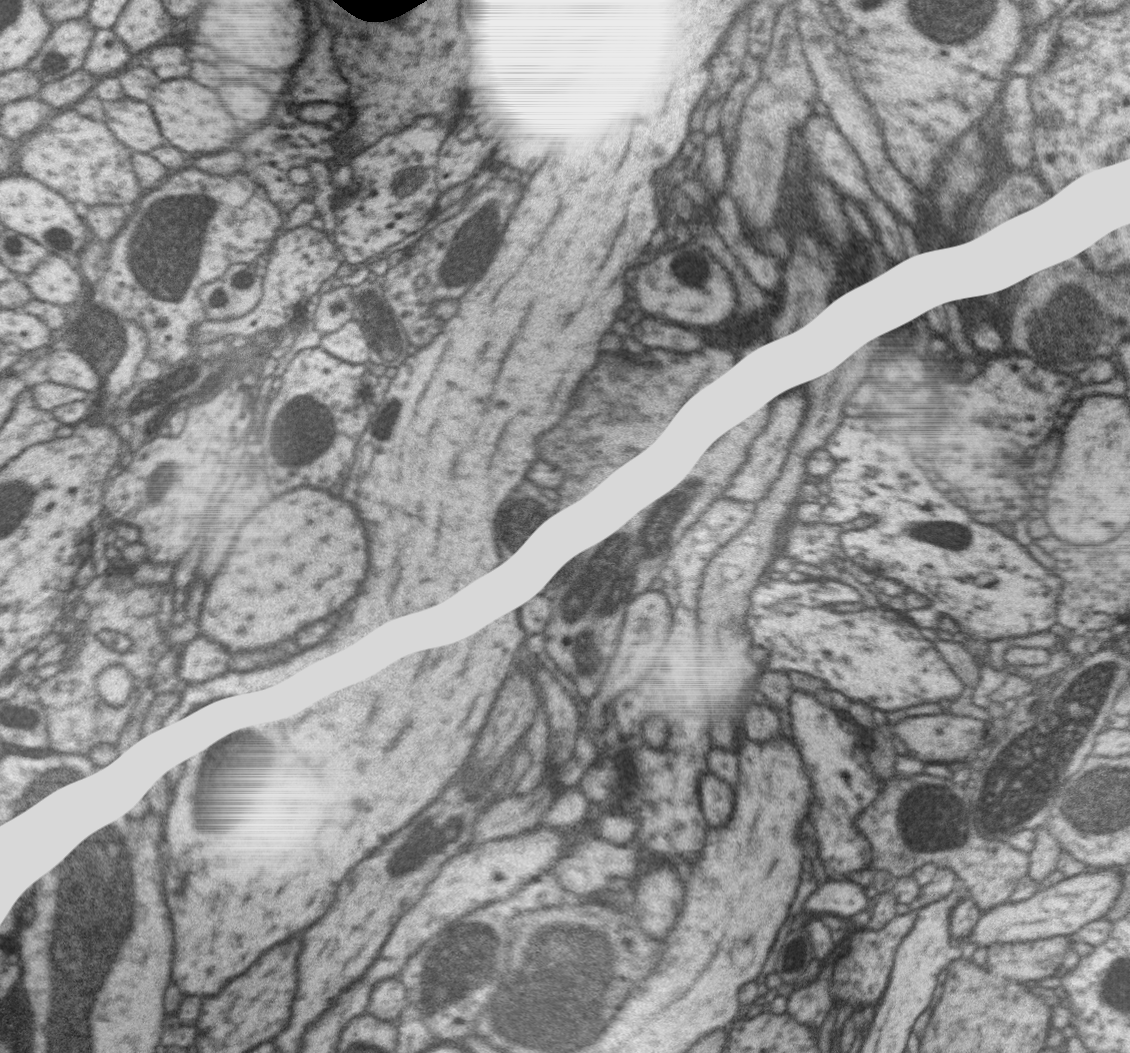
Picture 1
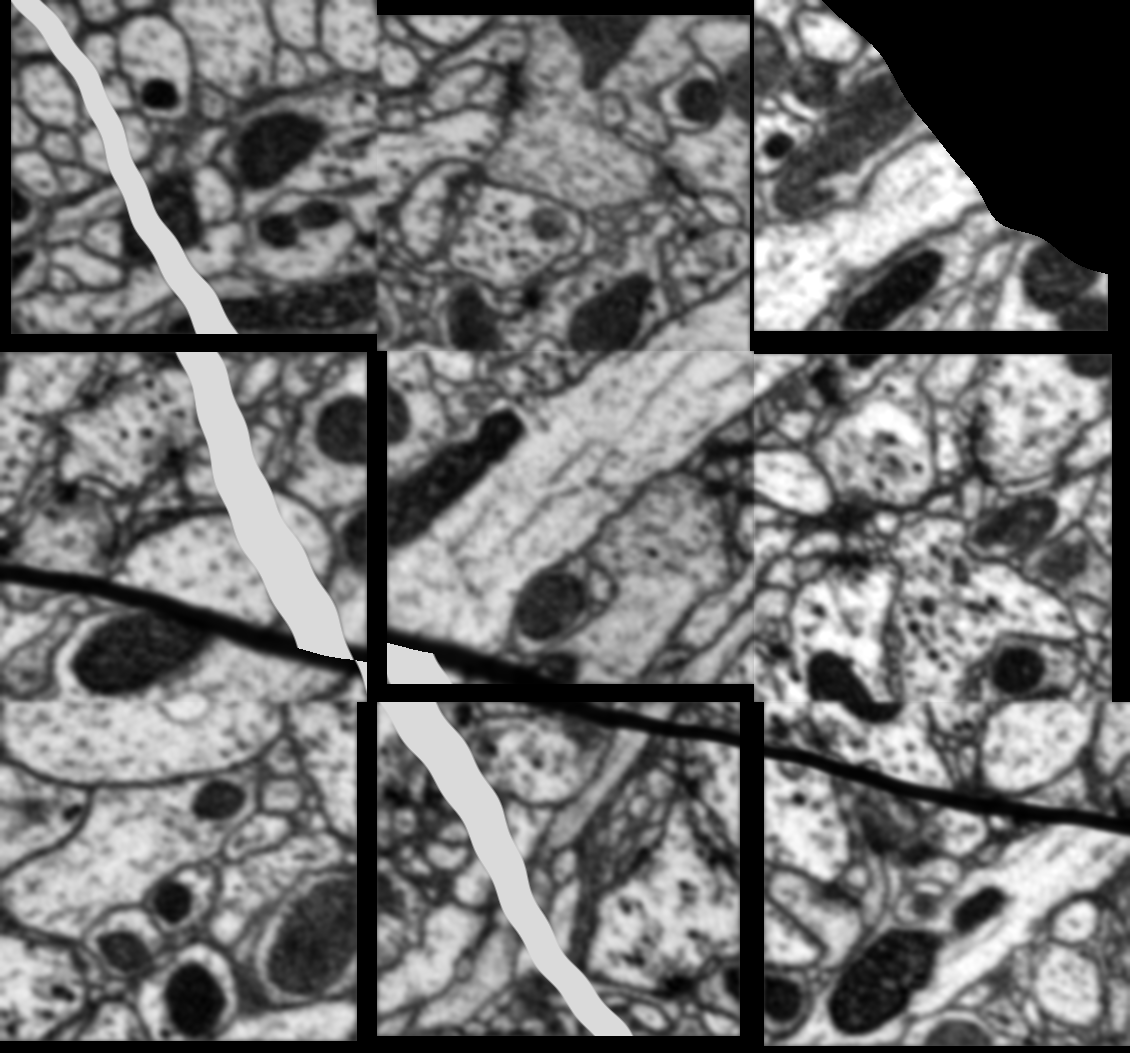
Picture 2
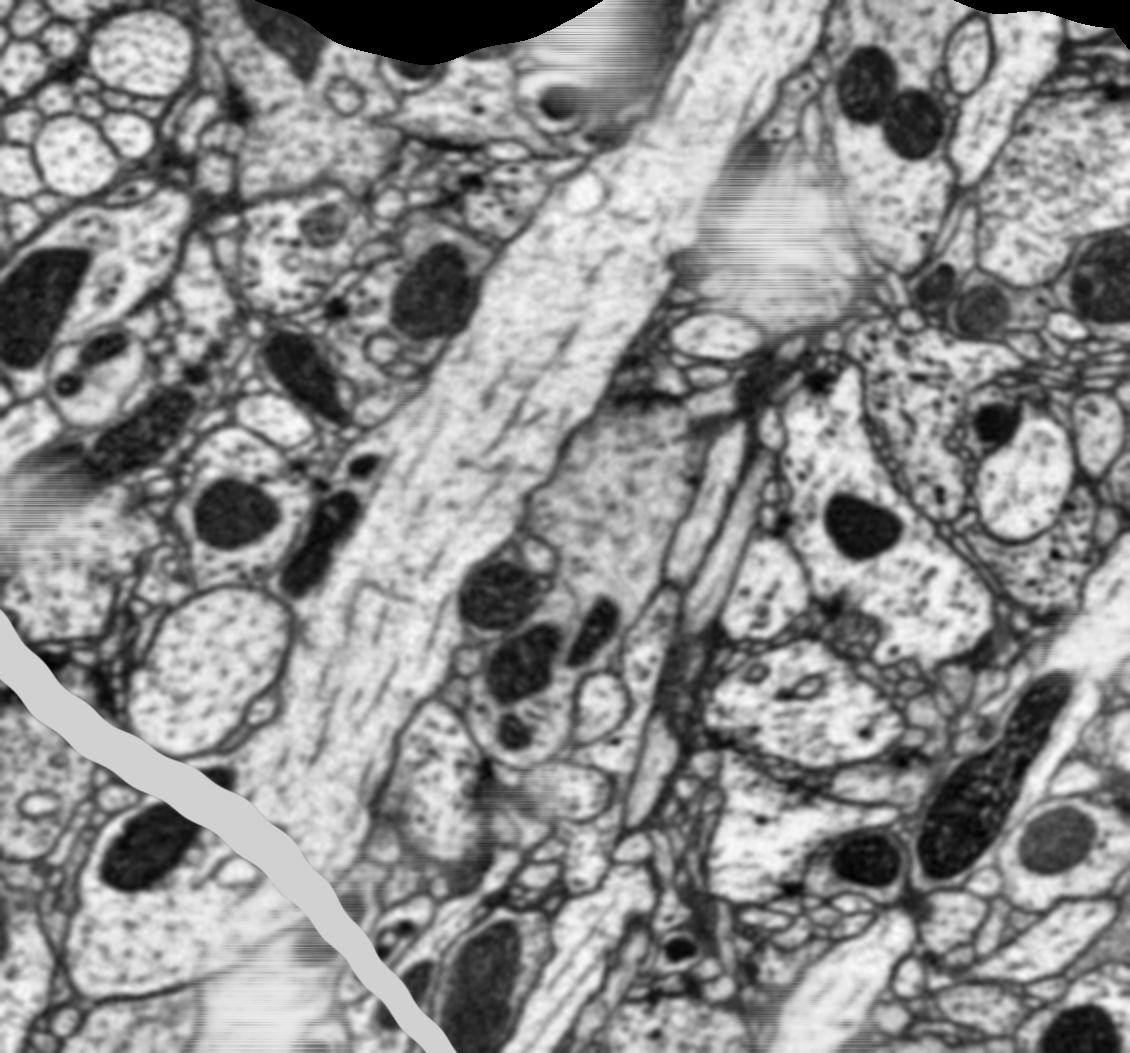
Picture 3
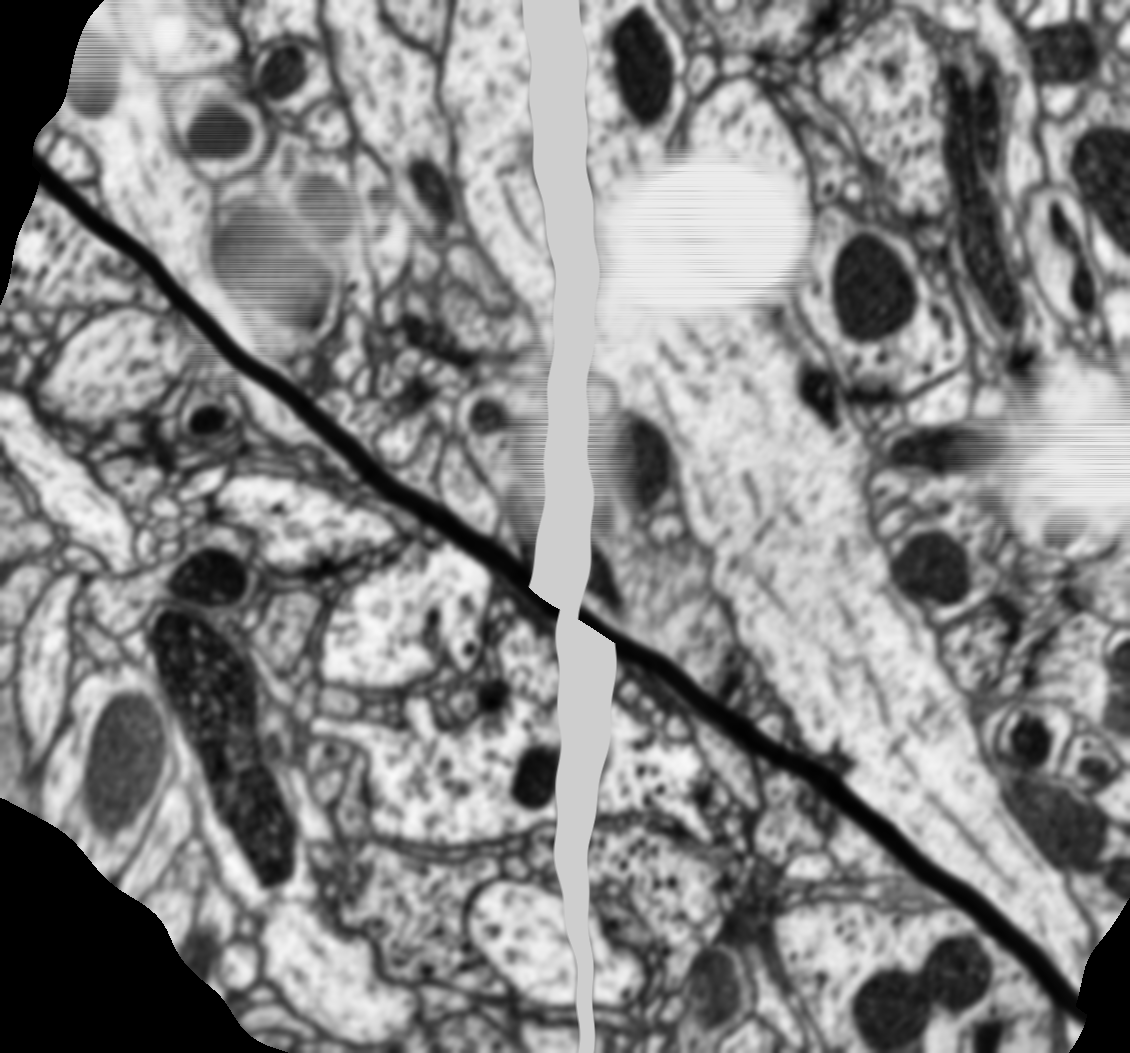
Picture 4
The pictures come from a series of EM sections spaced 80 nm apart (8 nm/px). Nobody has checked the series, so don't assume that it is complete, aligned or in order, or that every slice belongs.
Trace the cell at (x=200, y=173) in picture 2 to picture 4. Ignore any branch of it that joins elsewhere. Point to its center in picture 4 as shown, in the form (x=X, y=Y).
(x=1056, y=99)

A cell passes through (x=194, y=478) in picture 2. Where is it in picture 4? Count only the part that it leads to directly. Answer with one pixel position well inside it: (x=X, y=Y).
(x=830, y=166)

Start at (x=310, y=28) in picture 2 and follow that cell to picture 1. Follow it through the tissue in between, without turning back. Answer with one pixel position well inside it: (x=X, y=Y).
(x=133, y=122)

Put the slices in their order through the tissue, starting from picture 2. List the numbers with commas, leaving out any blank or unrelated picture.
2, 3, 4, 1

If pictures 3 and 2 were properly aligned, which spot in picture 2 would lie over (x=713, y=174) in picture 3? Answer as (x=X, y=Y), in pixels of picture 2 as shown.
(x=864, y=279)

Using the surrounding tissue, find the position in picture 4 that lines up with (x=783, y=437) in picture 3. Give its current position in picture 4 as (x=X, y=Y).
(x=678, y=734)

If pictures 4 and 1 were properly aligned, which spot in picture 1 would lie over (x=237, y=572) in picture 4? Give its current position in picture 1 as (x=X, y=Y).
(x=914, y=803)

